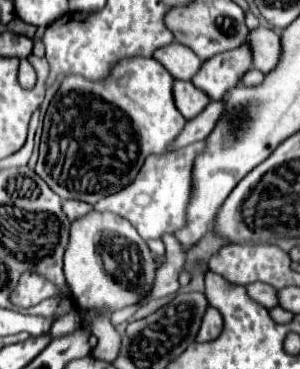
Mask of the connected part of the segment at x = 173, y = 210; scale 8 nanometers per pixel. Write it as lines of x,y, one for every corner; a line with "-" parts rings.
205,141
171,151
165,157
147,157
135,183
95,203
95,211
111,211
129,219
143,239
161,239
165,233
177,233
187,225
187,207
193,193
193,163
203,153
201,149
205,149

